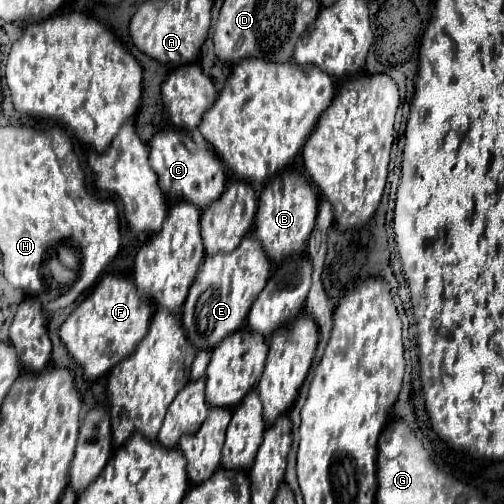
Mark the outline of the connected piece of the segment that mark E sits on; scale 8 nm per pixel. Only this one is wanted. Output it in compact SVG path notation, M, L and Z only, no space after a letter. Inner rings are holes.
M245 236L243 242L231 252L221 256L205 256L201 272L191 286L187 302L183 306L183 328L187 332L189 342L197 350L213 350L225 336L241 330L245 326L251 304L265 288L271 274L271 262L263 250L259 250L259 242L253 236Z

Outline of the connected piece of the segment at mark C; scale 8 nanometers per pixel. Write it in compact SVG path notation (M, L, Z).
M167 128L153 136L149 148L151 148L149 164L157 174L161 192L169 202L191 202L197 208L205 210L207 206L211 206L221 198L227 176L217 154L209 150L209 146L195 142L189 134L183 134L183 130Z

